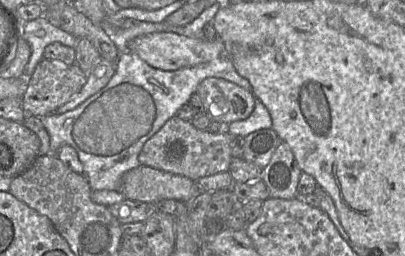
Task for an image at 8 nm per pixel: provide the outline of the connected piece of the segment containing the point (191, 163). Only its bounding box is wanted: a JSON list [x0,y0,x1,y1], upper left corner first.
[138,116,241,181]

